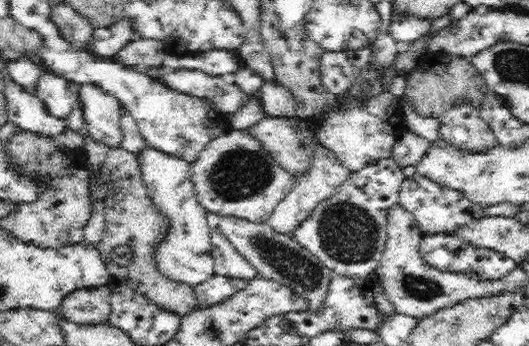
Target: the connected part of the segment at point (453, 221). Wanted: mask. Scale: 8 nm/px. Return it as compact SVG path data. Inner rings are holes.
M414 174L408 177L399 192L399 206L404 207L417 222L418 230L423 235L449 234L455 228L462 227L469 219L477 219L484 216L480 206L465 199L463 192L446 188L432 179Z

